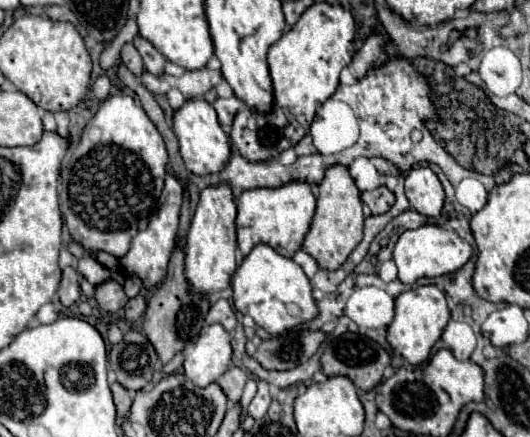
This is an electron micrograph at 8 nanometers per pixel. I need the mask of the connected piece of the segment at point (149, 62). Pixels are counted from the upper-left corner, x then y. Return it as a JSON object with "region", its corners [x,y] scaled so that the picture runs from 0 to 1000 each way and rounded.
{"region":[[[260,80],[260,85],[253,89],[253,108],[257,108],[260,121],[268,126],[279,167],[309,167],[313,135],[287,108],[287,98],[279,98],[275,89],[268,89],[268,85]]]}

